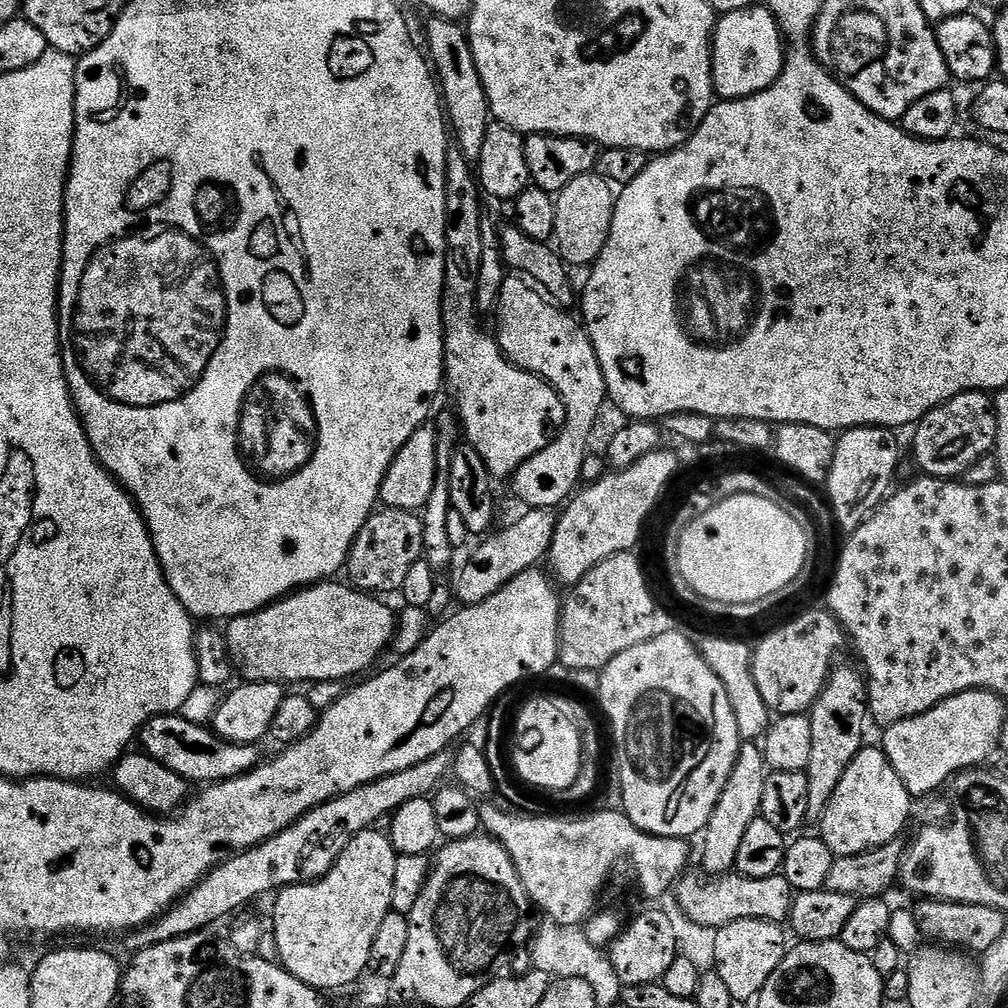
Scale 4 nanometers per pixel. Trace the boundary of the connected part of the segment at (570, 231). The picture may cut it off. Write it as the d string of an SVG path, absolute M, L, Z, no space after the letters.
M595 174L574 178L555 197L556 217L554 218L555 247L561 260L569 266L585 264L591 266L602 254L608 241L610 226L614 218L616 196L613 185Z

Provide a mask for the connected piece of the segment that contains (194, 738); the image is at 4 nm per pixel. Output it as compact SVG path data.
M156 716L147 720L138 733L139 747L150 758L162 762L174 774L196 786L238 778L252 772L262 762L260 748L254 744L231 744L220 739L211 727L190 722L185 716Z

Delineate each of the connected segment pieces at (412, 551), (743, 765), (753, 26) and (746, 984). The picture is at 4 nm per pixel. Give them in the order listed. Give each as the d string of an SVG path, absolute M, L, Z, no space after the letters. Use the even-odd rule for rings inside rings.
M381 507L373 511L353 542L346 565L351 587L369 594L399 593L406 573L424 554L423 519L415 512Z
M756 742L741 743L734 770L730 770L730 778L726 782L726 790L722 790L722 798L718 798L718 806L714 806L714 814L710 814L710 822L702 833L704 853L701 854L700 860L704 863L705 873L712 872L708 874L718 877L735 869L738 846L742 846L742 838L746 835L750 822L754 822L760 816L762 790L766 787L768 771L763 747Z
M766 6L725 12L712 34L712 86L721 101L741 100L766 90L780 76L786 59L786 41L780 23Z
M735 920L724 928L715 929L716 941L712 944L714 970L726 982L733 1001L755 1001L760 995L762 986L778 970L786 951L784 944L785 929L769 920Z

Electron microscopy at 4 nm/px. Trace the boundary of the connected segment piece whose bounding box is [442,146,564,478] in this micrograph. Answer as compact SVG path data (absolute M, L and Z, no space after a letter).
M449 147L444 169L448 215L445 292L442 294L446 388L456 399L454 412L463 439L482 454L492 477L511 478L522 462L542 451L564 427L564 403L546 381L510 363L491 331L480 329L476 291L478 270L482 266L480 223L486 219L485 213L480 213L482 189L473 165L458 147Z

